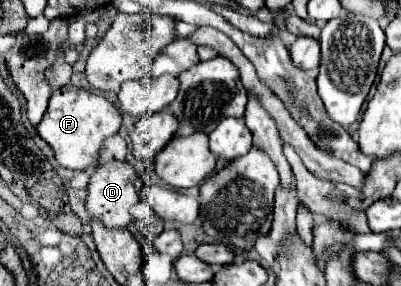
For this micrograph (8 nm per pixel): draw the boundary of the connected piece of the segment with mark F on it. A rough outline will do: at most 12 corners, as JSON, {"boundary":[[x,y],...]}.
{"boundary":[[81,87],[55,89],[39,135],[67,169],[97,163],[121,111]]}

